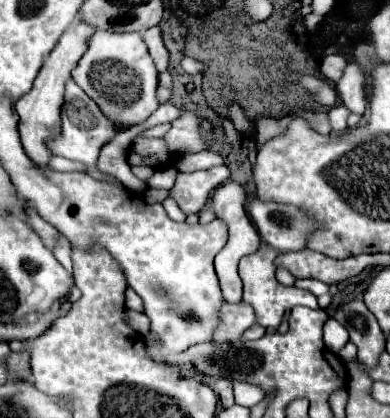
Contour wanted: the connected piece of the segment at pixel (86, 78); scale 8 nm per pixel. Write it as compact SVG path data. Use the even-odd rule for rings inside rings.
M97 31L89 41L89 51L73 69L73 81L95 101L101 111L121 127L143 123L157 107L159 71L147 51L141 33Z

